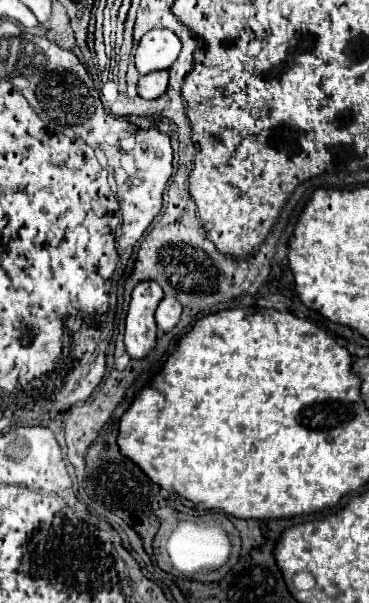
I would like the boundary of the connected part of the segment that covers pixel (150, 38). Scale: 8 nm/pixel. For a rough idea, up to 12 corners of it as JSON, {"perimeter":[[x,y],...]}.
{"perimeter":[[152,29],[138,43],[140,75],[170,69],[180,41]]}

